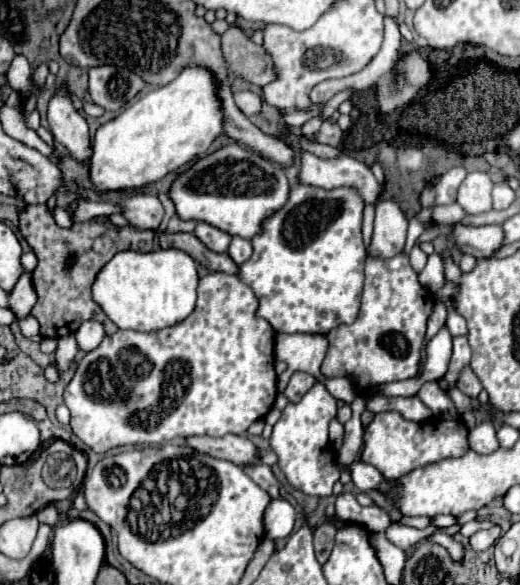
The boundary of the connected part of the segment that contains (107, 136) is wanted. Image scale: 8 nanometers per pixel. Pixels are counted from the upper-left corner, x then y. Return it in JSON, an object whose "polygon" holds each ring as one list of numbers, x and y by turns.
{"polygon":[[187,66,183,72,171,80,169,84,151,90,143,98,139,98,133,106,121,112,111,122,103,124,93,140,93,156,89,162,91,182,97,192,109,190,125,190,125,188,139,188,161,180,165,174,185,166,193,158,199,158,207,152,217,136,223,134,223,108,217,96,217,76,205,66]]}

